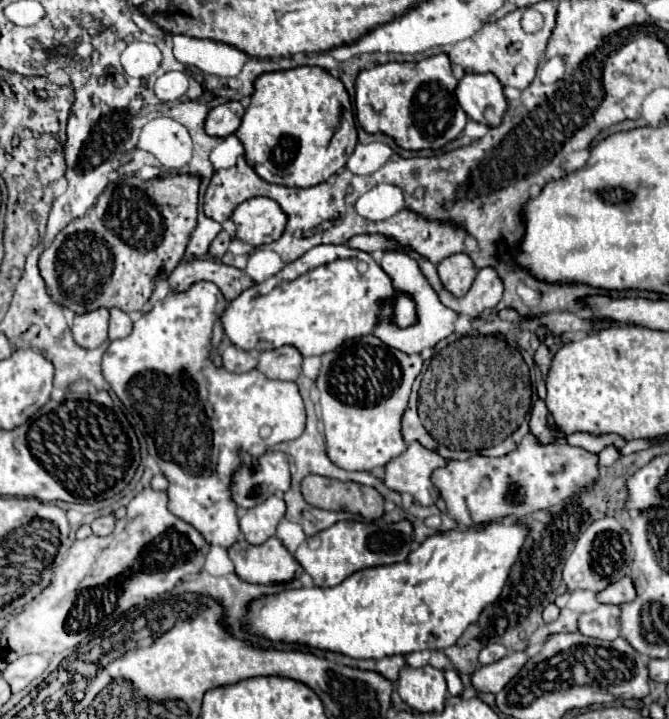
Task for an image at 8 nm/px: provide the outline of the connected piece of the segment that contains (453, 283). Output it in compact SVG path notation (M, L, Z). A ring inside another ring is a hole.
M455 254L437 264L437 274L443 288L455 298L463 298L475 276L475 266L467 254Z

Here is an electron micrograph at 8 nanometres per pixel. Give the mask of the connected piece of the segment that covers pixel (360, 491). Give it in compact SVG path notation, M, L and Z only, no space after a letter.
M309 474L301 482L303 498L317 508L325 510L347 510L351 514L361 514L365 520L375 520L383 516L383 496L363 484L337 482L333 478L321 478Z

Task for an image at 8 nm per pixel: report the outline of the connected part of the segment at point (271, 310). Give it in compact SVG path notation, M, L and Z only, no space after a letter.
M329 244L329 246L315 246L315 248L311 248L309 252L305 252L301 258L297 258L295 262L285 264L285 266L283 266L275 276L271 276L269 280L265 280L265 282L261 282L261 284L253 284L251 288L243 290L243 292L241 292L235 300L231 300L231 302L227 304L227 308L223 310L223 314L221 314L221 324L223 324L223 332L227 334L227 340L229 340L233 346L241 348L241 350L265 352L265 350L275 350L275 348L281 348L281 346L287 346L287 344L289 344L289 346L295 346L303 356L323 356L325 352L335 350L337 346L341 346L341 342L349 340L349 338L357 338L357 336L363 336L363 334L371 334L371 332L373 332L373 326L377 324L377 316L379 316L379 304L377 304L377 300L381 300L381 298L391 298L391 296L393 296L393 286L391 286L389 276L381 270L381 266L379 266L367 252L355 250L355 248L349 248L349 246L333 246L333 244Z

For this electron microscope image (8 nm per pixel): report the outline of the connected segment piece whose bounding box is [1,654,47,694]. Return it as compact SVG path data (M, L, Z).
M27 654L21 656L13 662L9 662L3 670L3 678L9 682L11 686L11 694L21 692L31 680L35 680L37 676L41 676L47 668L47 658L39 656L39 654Z

